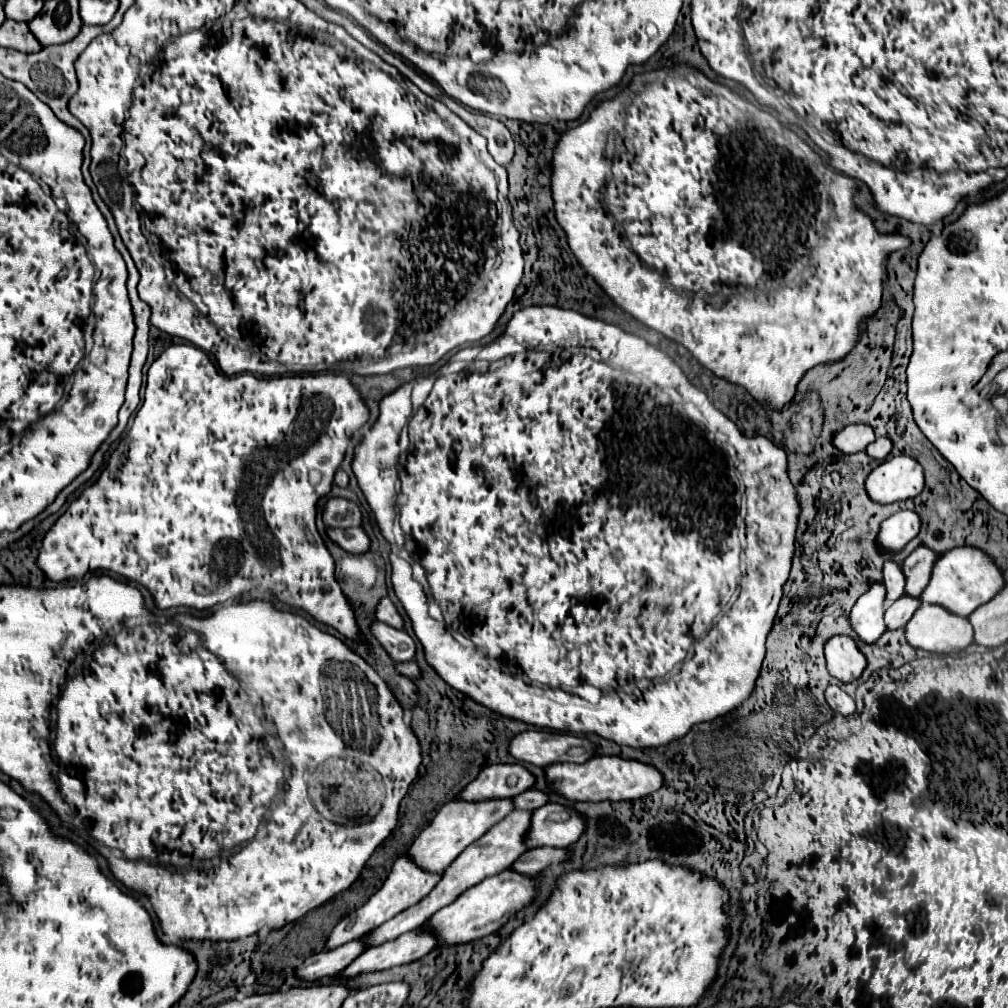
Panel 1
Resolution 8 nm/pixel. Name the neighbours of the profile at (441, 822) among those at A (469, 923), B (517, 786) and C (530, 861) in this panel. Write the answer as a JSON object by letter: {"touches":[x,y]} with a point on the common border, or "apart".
{"A":"apart","B":{"touches":[481,801]},"C":"apart"}

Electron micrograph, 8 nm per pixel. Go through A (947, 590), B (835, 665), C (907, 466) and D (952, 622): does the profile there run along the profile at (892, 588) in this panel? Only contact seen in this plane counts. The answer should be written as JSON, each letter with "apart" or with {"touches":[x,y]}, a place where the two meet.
{"A":"apart","B":"apart","C":"apart","D":"apart"}

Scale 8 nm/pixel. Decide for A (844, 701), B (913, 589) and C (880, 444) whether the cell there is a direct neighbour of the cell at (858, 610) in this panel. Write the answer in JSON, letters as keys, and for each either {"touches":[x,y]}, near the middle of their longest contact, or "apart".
{"A":"apart","B":"apart","C":"apart"}

